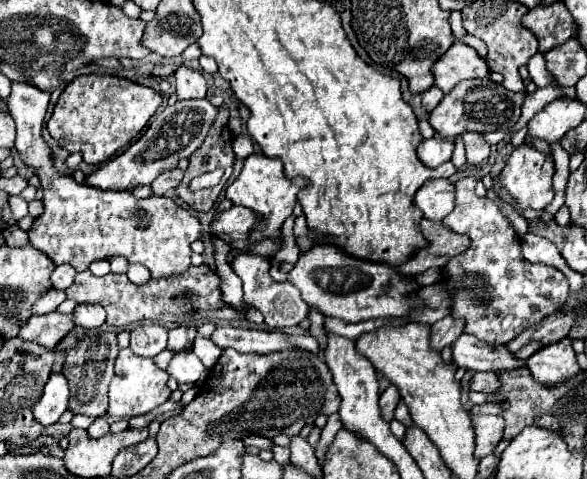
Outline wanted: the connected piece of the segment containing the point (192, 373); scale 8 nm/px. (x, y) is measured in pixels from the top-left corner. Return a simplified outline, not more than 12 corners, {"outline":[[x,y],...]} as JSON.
{"outline":[[177,354],[167,372],[181,384],[195,384],[205,370],[191,354]]}

